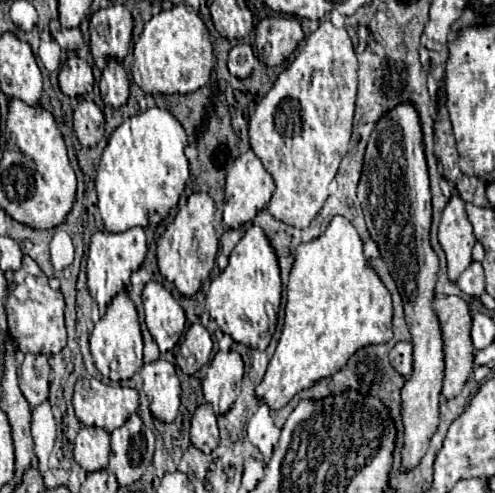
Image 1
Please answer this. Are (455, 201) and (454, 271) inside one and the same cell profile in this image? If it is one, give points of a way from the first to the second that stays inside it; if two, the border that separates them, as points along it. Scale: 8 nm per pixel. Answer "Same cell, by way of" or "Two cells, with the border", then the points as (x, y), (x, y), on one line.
Same cell, by way of (462, 230), (455, 239), (454, 269)

